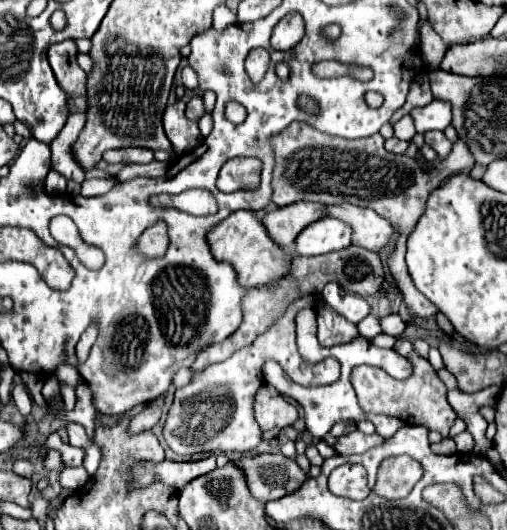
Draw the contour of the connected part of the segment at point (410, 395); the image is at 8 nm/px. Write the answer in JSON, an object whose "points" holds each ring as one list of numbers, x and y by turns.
{"points":[[415,351,409,355,413,363,413,375,409,379,397,381,381,368,361,365,355,367,351,374,351,383,357,395,357,401,365,413,381,413,381,415,391,415,399,417,407,425,423,425,431,431,441,431,449,433,451,425,457,419,457,413,453,407,447,403,447,387,439,379,437,371,431,367,431,363,423,357,419,357]]}

